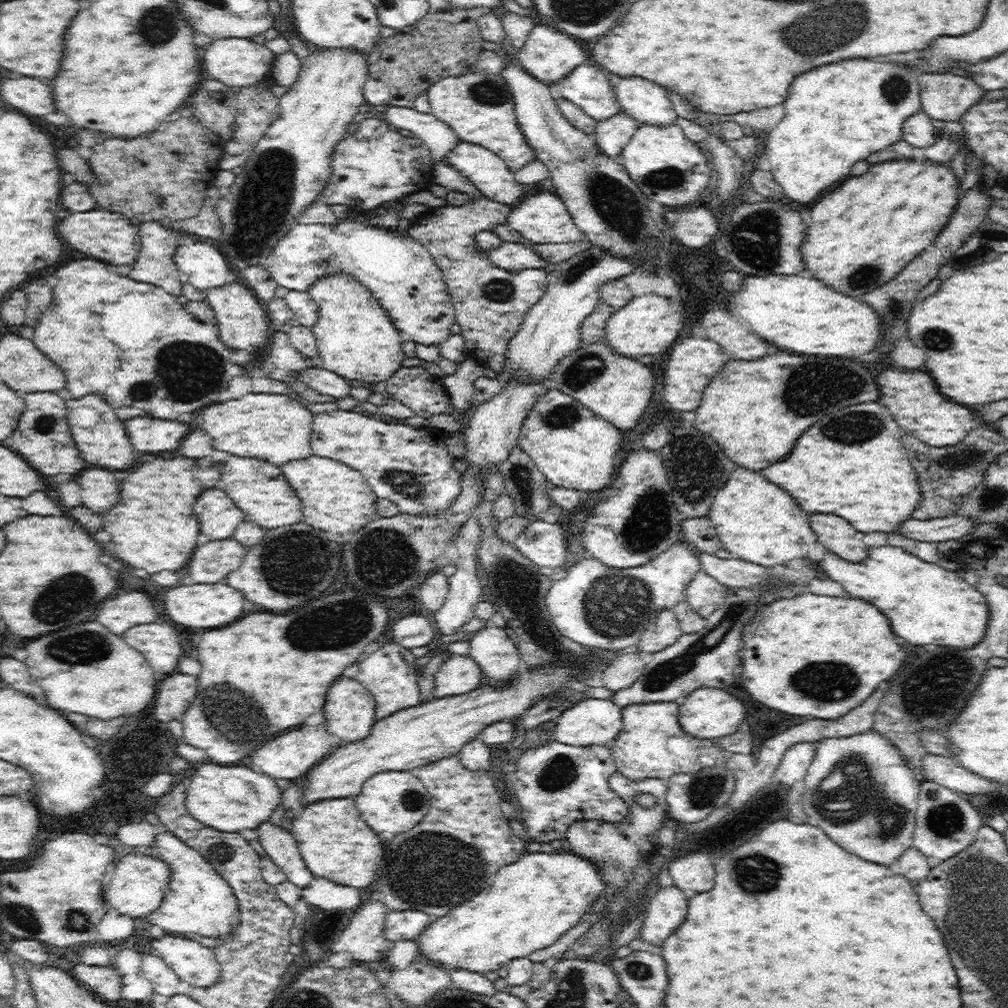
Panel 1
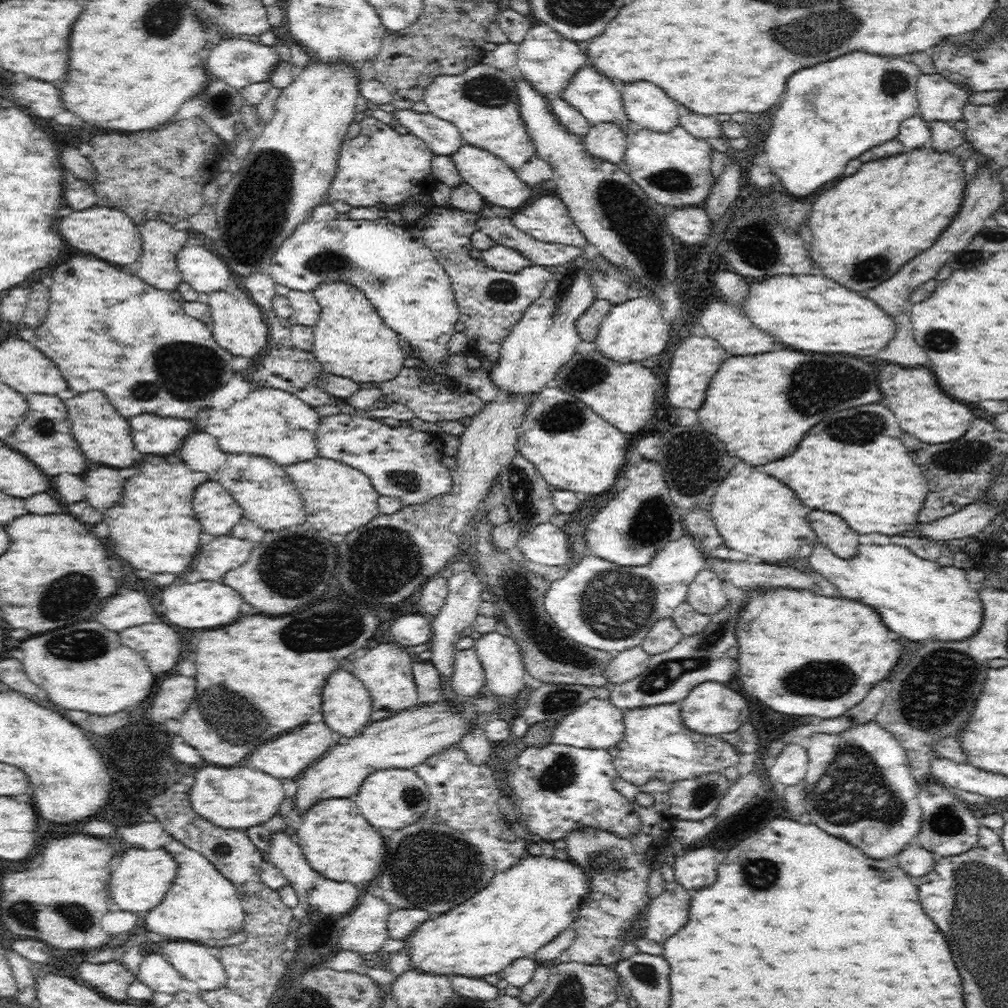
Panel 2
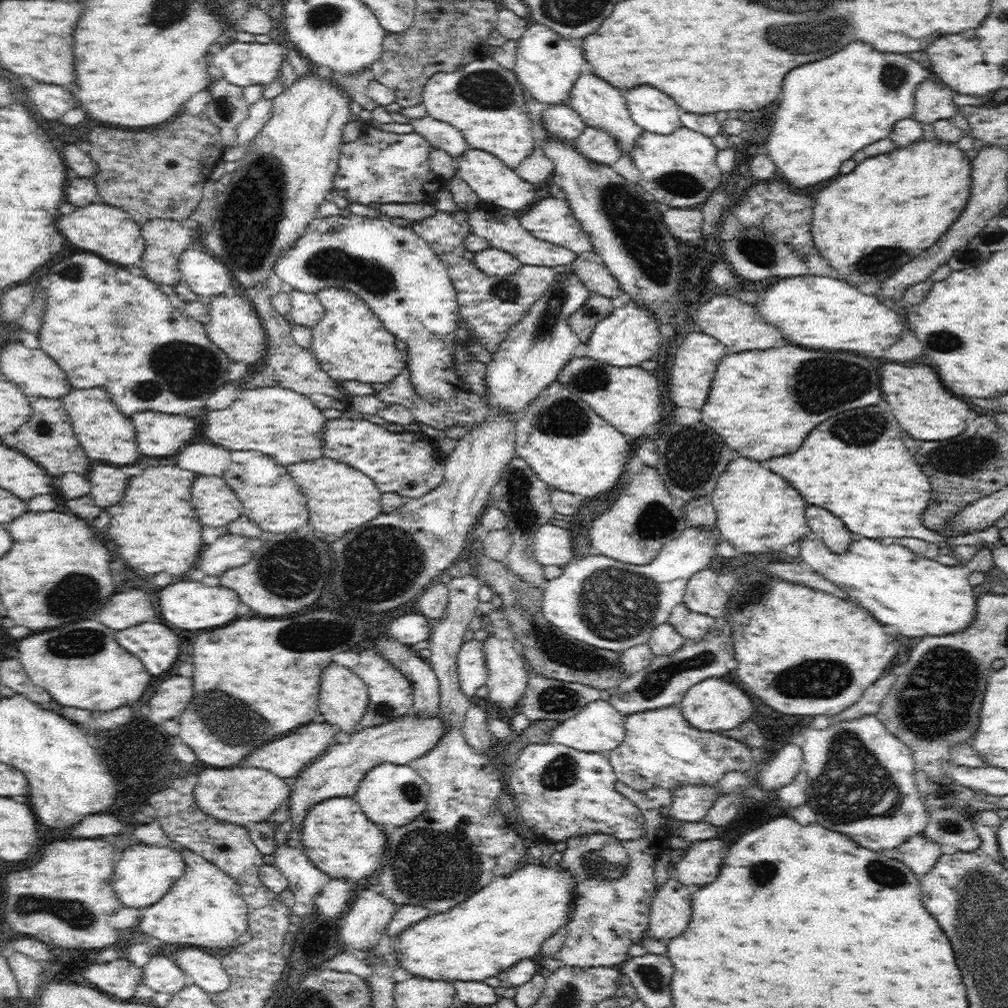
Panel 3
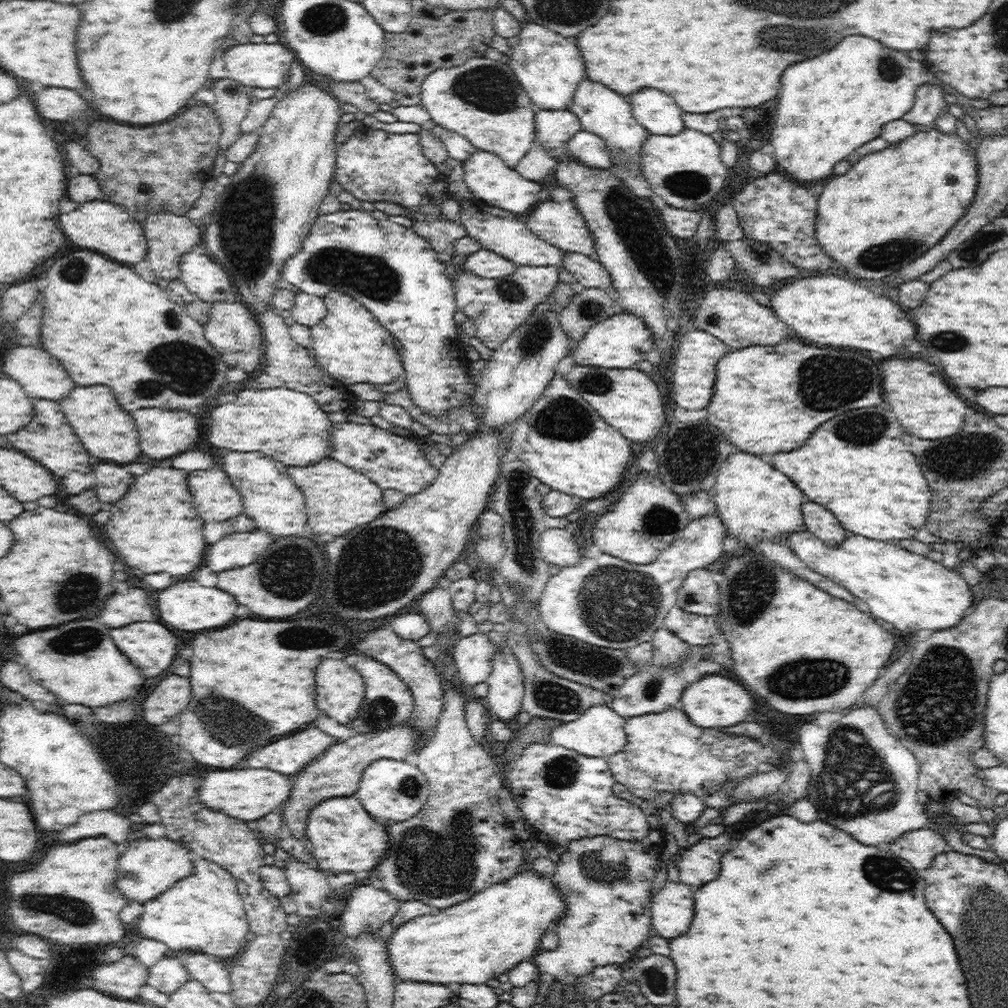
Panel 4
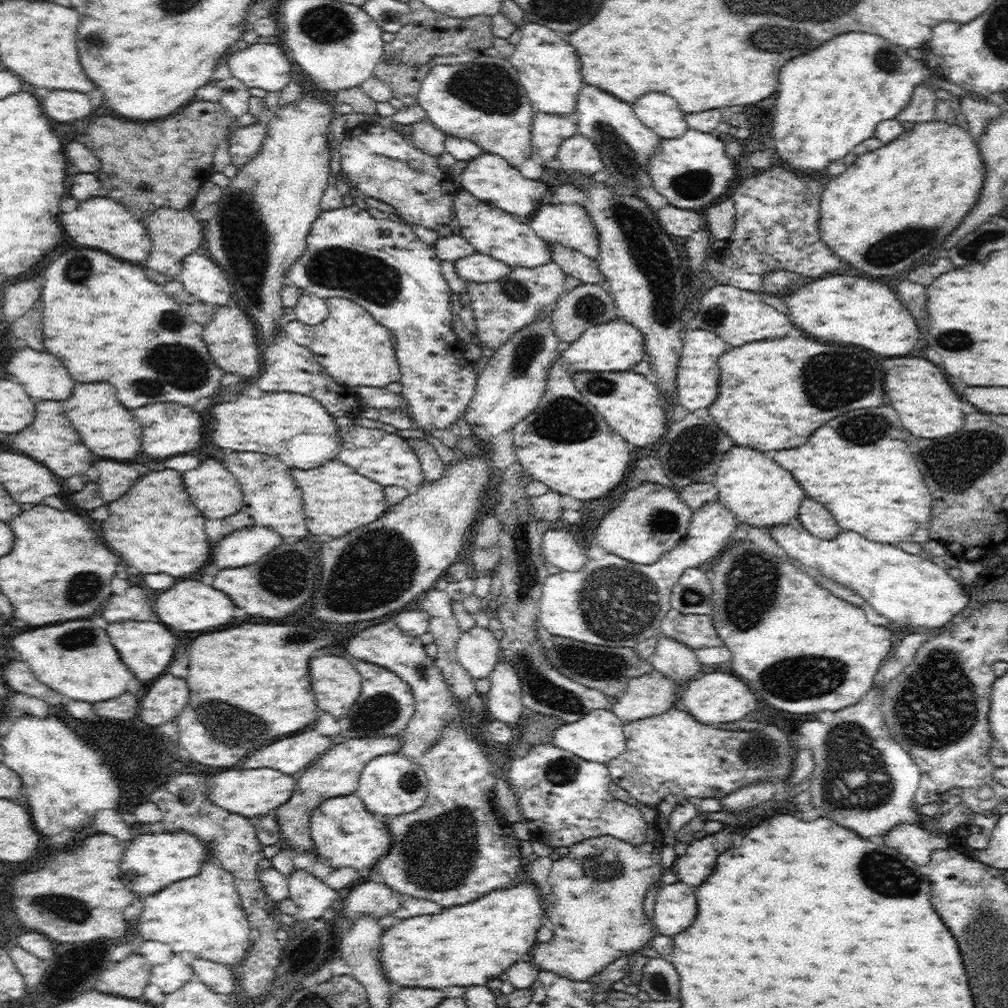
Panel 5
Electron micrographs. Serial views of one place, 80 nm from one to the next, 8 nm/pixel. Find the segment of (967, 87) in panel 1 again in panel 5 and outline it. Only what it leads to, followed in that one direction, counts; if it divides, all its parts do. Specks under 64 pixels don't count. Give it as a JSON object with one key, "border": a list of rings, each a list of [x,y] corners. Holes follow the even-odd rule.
{"border":[[[916,86],[908,106],[896,115],[896,120],[905,125],[916,122],[930,122],[935,120],[934,106],[936,106],[936,94],[928,86]]]}

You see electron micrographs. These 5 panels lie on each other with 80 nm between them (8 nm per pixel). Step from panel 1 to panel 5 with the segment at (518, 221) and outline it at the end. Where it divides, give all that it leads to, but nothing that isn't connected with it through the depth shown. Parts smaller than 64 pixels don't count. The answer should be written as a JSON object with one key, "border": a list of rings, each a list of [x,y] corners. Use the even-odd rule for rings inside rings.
{"border":[[[581,204],[541,205],[528,223],[547,243],[564,244],[598,260],[599,232]]]}

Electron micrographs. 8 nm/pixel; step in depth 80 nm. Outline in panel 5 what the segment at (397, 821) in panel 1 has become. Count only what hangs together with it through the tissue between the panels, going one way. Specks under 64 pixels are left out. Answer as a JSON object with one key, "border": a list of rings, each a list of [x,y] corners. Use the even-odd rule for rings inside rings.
{"border":[[[394,752],[380,754],[368,761],[360,773],[356,794],[372,814],[387,820],[418,810],[427,798],[428,788],[428,778],[422,765],[410,761],[401,752]]]}

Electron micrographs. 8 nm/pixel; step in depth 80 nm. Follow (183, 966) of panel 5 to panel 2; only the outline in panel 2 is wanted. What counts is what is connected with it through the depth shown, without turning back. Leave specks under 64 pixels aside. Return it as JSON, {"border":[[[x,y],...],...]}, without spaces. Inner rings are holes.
{"border":[[[150,953],[144,957],[136,978],[152,991],[174,995],[180,991],[183,976],[167,961],[165,956]]]}

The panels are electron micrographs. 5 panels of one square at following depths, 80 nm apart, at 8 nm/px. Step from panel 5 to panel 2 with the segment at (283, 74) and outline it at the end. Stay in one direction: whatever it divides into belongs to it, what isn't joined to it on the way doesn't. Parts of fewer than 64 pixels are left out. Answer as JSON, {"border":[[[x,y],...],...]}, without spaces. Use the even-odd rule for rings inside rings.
{"border":[[[242,38],[222,39],[217,46],[210,46],[210,54],[206,62],[206,70],[212,76],[218,76],[218,79],[224,79],[228,86],[240,89],[245,88],[255,82],[268,81],[271,72],[281,62],[276,53],[276,45],[267,46],[260,43],[255,44],[250,40],[242,40]]]}

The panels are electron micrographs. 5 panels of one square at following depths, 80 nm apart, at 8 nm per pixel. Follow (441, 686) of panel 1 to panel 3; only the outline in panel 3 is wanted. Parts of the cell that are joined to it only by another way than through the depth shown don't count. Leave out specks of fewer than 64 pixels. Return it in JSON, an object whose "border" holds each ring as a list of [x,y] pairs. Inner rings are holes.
{"border":[[[473,639],[461,645],[457,657],[457,675],[462,692],[470,699],[487,681],[488,669],[484,642]]]}

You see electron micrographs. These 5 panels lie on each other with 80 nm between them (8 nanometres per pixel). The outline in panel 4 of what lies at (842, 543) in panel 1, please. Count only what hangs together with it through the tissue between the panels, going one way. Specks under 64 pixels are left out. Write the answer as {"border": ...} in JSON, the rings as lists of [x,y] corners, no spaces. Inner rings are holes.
{"border":[[[804,502],[803,518],[805,529],[830,546],[838,546],[846,539],[846,530],[836,516],[820,504]]]}

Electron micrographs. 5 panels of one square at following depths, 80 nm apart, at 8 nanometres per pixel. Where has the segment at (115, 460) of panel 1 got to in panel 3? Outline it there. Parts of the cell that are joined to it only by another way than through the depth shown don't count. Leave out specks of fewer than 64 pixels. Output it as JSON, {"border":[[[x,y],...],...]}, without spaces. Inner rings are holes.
{"border":[[[104,388],[92,390],[74,390],[60,398],[68,416],[74,424],[74,434],[80,440],[82,448],[92,460],[102,460],[116,466],[134,464],[138,460],[136,450],[136,432],[130,418],[126,418],[110,400],[110,394]]]}

